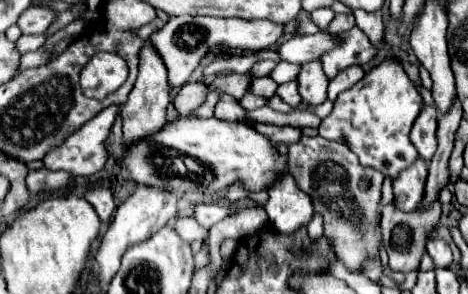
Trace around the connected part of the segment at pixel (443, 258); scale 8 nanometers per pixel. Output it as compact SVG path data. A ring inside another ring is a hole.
M432 239L426 243L430 257L434 259L436 267L448 267L452 263L452 249L444 239Z

